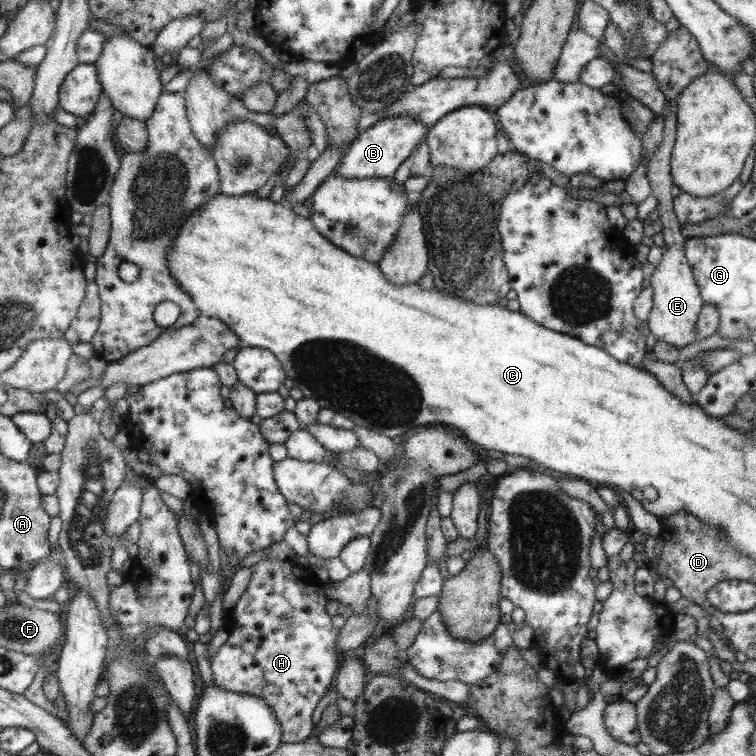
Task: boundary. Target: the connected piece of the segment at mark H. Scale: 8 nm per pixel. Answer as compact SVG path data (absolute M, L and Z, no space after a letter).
M262 558L248 570L252 574L247 577L245 592L233 608L223 610L222 628L228 636L210 660L212 678L223 690L264 699L283 729L280 744L301 742L313 734L315 725L311 721L311 712L339 668L335 638L339 636L340 629L331 624L331 618L325 612L327 597L322 582L309 572L309 568L295 570L295 564L289 564L289 559L279 562L275 558Z

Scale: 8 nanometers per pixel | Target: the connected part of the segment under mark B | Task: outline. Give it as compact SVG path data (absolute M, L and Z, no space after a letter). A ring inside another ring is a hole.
M411 115L382 118L367 127L361 134L357 134L348 144L335 172L341 178L349 179L391 178L401 166L401 161L405 160L413 147L425 137L427 130L427 126L424 126L419 118L415 119Z

